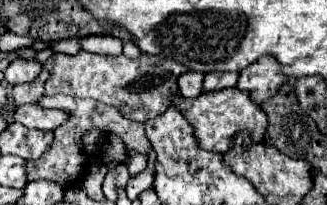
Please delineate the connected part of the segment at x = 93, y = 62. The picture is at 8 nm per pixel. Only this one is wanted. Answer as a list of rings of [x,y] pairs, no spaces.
[[[79,50],[75,56],[55,54],[43,64],[51,70],[49,80],[45,82],[45,94],[71,94],[81,98],[95,98],[99,102],[115,106],[125,118],[145,122],[157,118],[171,106],[171,96],[177,94],[177,78],[187,72],[187,68],[165,56],[141,54],[139,58],[105,56]]]

